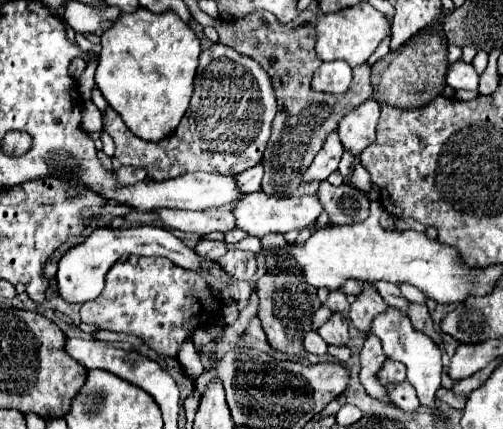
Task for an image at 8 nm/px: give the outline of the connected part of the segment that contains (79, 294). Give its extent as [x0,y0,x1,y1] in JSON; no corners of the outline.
[57,226,233,304]

